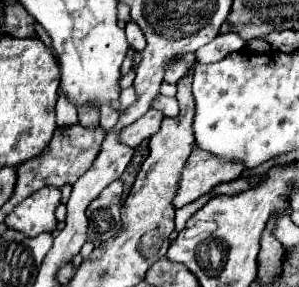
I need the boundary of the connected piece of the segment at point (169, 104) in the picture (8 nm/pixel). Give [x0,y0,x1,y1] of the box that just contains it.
[150,95,178,117]

